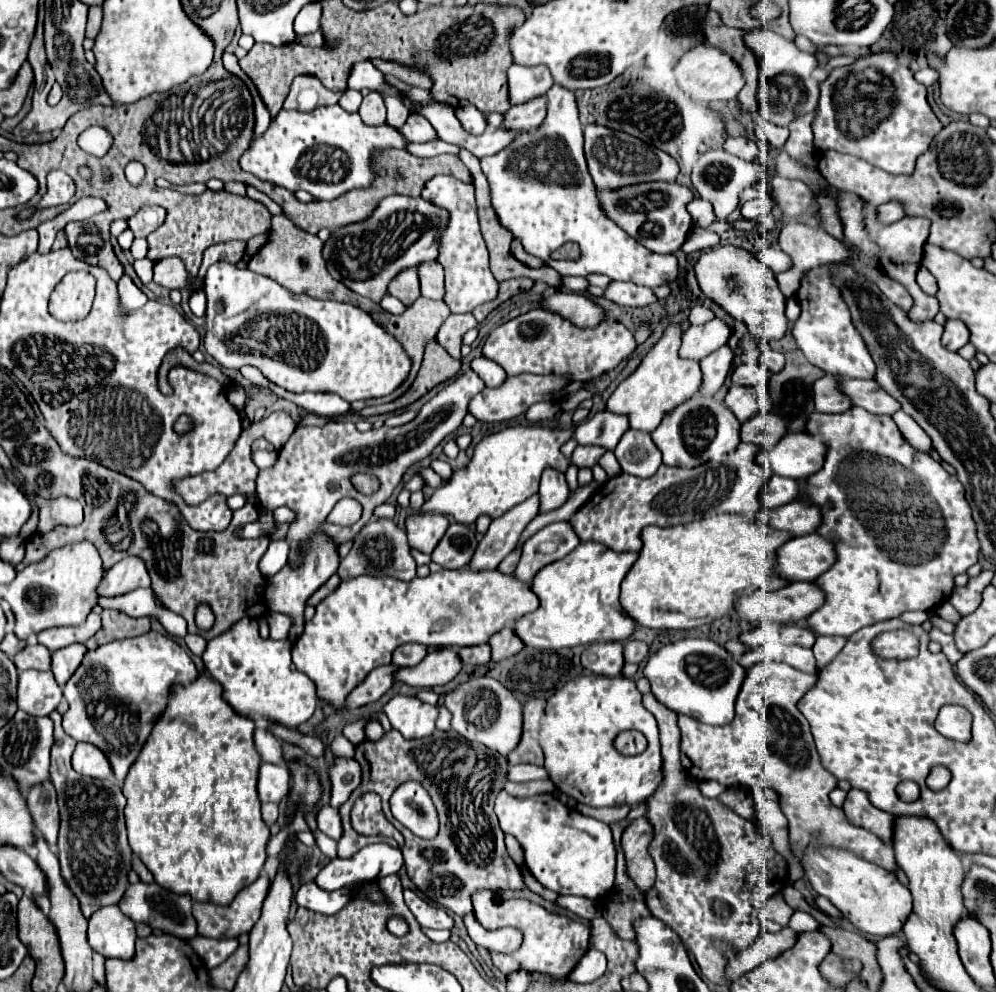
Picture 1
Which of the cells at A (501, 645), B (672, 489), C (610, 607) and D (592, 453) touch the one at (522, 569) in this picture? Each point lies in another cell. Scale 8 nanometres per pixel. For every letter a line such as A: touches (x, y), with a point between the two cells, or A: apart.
A: apart
B: touches (575, 531)
C: touches (555, 560)
D: apart

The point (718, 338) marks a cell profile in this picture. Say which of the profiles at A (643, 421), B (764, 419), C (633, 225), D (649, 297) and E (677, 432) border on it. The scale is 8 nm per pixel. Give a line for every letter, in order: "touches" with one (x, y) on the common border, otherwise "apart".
A: touches (683, 356)
B: apart
C: apart
D: apart
E: apart

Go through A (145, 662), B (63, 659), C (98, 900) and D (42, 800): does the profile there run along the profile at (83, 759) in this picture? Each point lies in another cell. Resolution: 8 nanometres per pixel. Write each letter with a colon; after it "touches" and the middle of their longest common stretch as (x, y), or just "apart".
A: touches (102, 752)
B: apart
C: touches (83, 774)
D: apart

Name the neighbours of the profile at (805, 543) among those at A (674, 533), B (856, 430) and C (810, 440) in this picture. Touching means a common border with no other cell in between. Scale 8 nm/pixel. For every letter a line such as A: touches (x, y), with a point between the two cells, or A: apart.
A: touches (776, 561)
B: touches (835, 551)
C: apart

